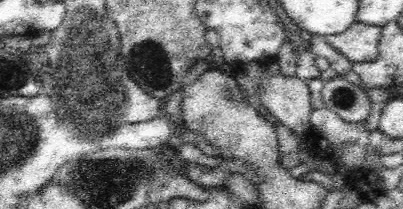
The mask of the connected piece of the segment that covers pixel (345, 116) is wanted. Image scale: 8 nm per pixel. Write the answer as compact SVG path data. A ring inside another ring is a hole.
M343 76L325 81L321 90L321 99L327 109L333 110L342 120L349 123L365 121L370 114L370 99L368 99L367 88L361 89L360 85L346 81Z

